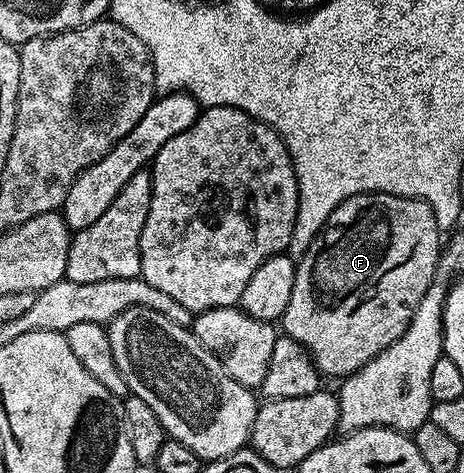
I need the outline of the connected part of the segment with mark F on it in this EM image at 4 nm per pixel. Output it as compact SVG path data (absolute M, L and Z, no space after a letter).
M355 194L350 200L338 204L338 208L334 208L334 212L330 212L324 229L316 235L310 248L296 262L294 292L290 292L290 304L286 304L286 312L282 319L283 333L308 349L308 355L311 356L312 363L315 364L321 375L328 377L329 374L330 377L336 378L335 380L347 378L349 374L353 374L358 368L362 368L367 362L374 360L374 356L378 356L378 352L390 348L390 344L394 344L394 340L398 340L402 336L402 332L406 332L406 328L412 323L412 317L422 296L426 296L426 292L432 287L438 274L442 253L442 238L440 242L440 237L442 237L442 231L434 220L434 212L430 208L430 204L417 198L403 198L393 194Z

